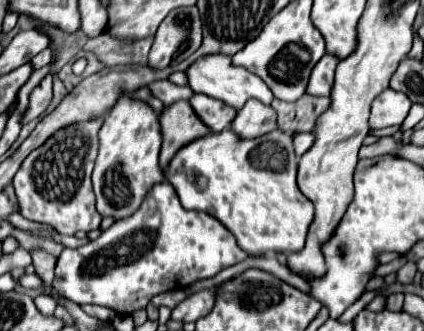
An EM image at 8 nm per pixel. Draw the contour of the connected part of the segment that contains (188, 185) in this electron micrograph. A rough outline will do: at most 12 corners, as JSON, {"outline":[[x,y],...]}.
{"outline":[[229,128],[165,178],[251,258],[301,250],[315,212],[291,134]]}

